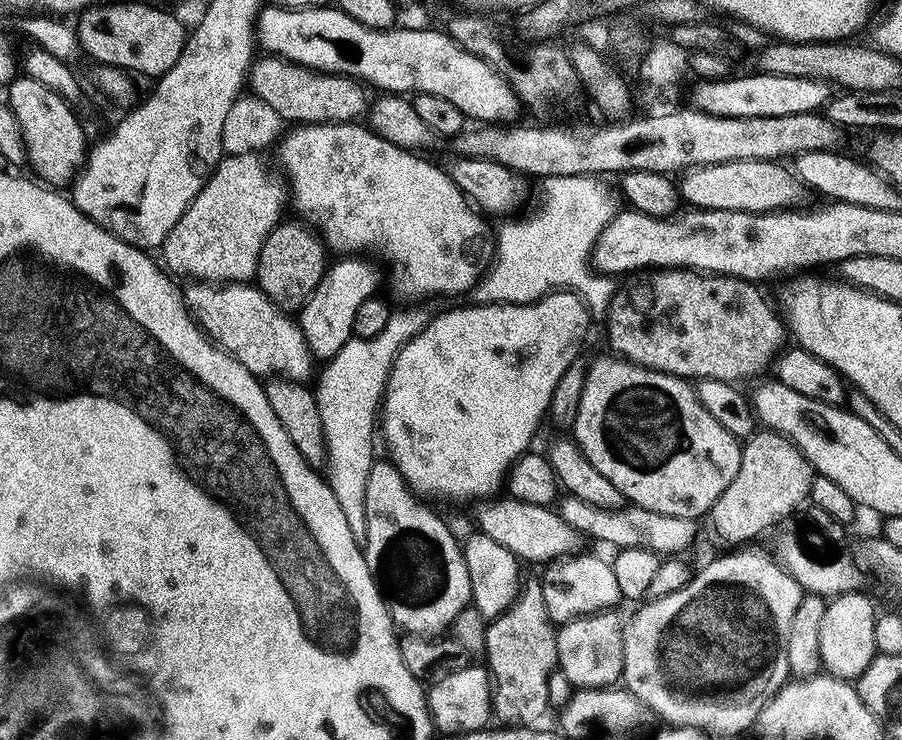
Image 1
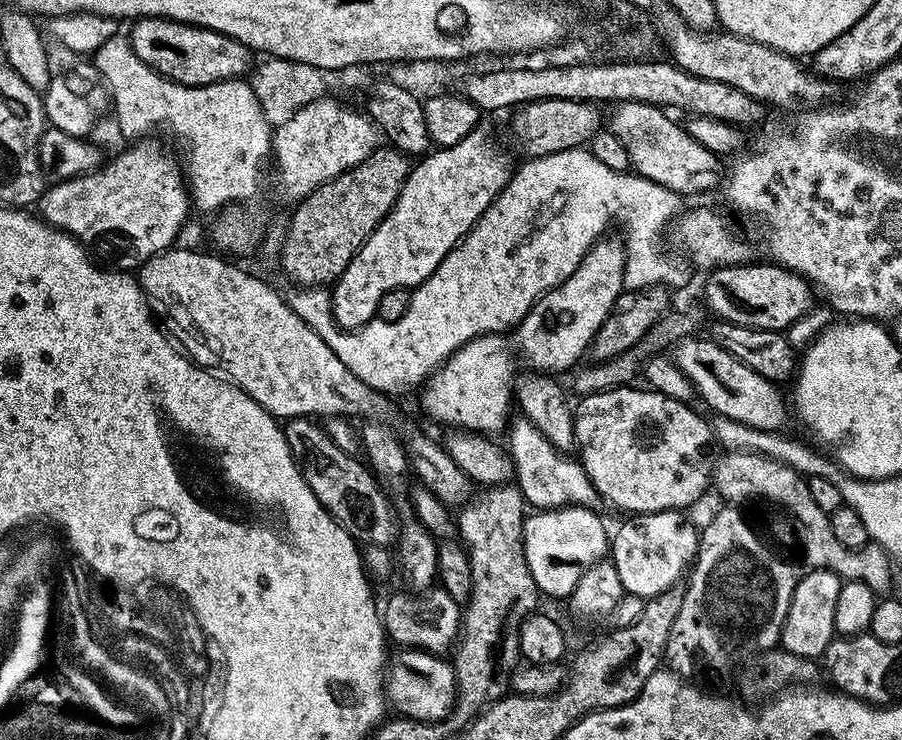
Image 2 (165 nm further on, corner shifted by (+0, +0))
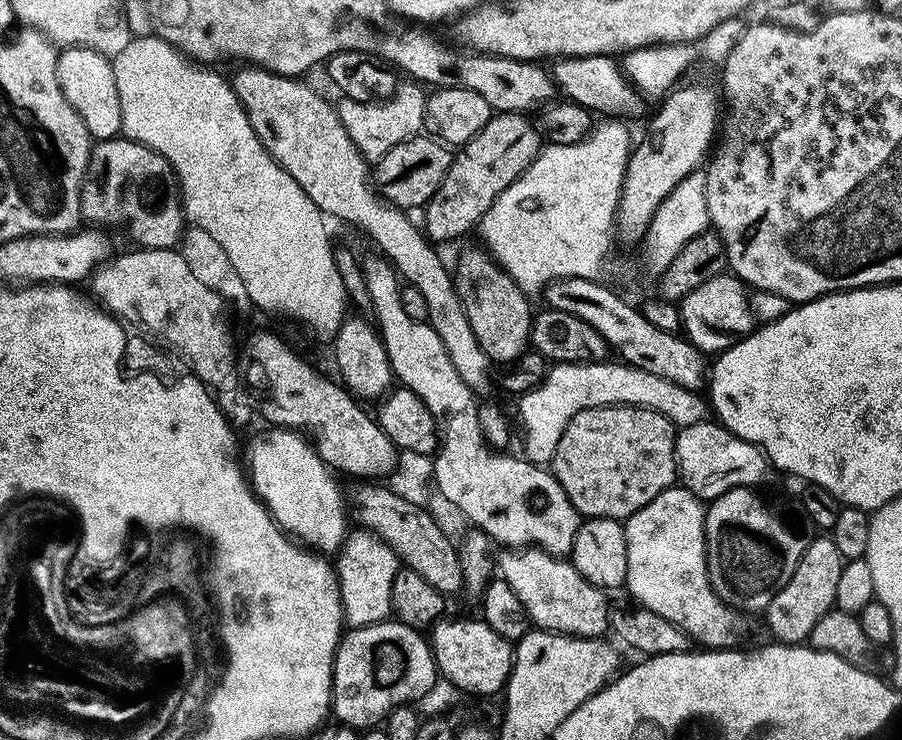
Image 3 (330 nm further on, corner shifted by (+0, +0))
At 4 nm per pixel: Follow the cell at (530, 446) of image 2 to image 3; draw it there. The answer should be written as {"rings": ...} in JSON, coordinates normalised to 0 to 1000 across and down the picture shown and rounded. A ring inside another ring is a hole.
{"rings":[[[271,89],[266,95],[262,104],[256,104],[255,115],[274,153],[280,182],[292,201],[335,254],[360,293],[370,292],[402,308],[442,374],[461,389],[471,404],[475,420],[472,435],[486,457],[490,457],[490,468],[512,516],[517,516],[524,531],[539,528],[545,519],[541,509],[543,488],[521,446],[521,435],[500,369],[492,368],[492,357],[481,341],[481,332],[472,319],[468,319],[469,312],[459,305],[451,293],[453,291],[411,259],[412,254],[408,250],[409,223],[378,168],[374,147],[331,107],[309,103],[280,89]]]}

